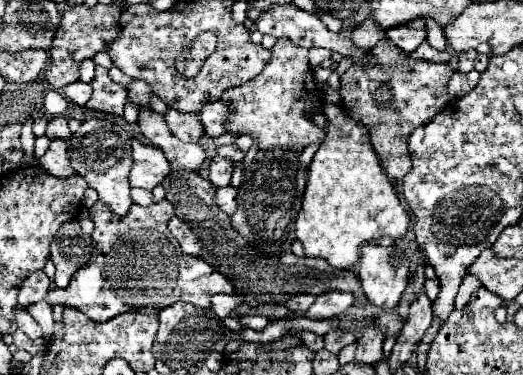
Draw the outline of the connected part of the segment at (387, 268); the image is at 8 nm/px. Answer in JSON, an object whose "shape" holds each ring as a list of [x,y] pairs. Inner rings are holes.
{"shape":[[[363,244],[357,274],[369,302],[381,308],[397,306],[407,286],[409,264],[409,258],[401,256],[395,246]]]}

